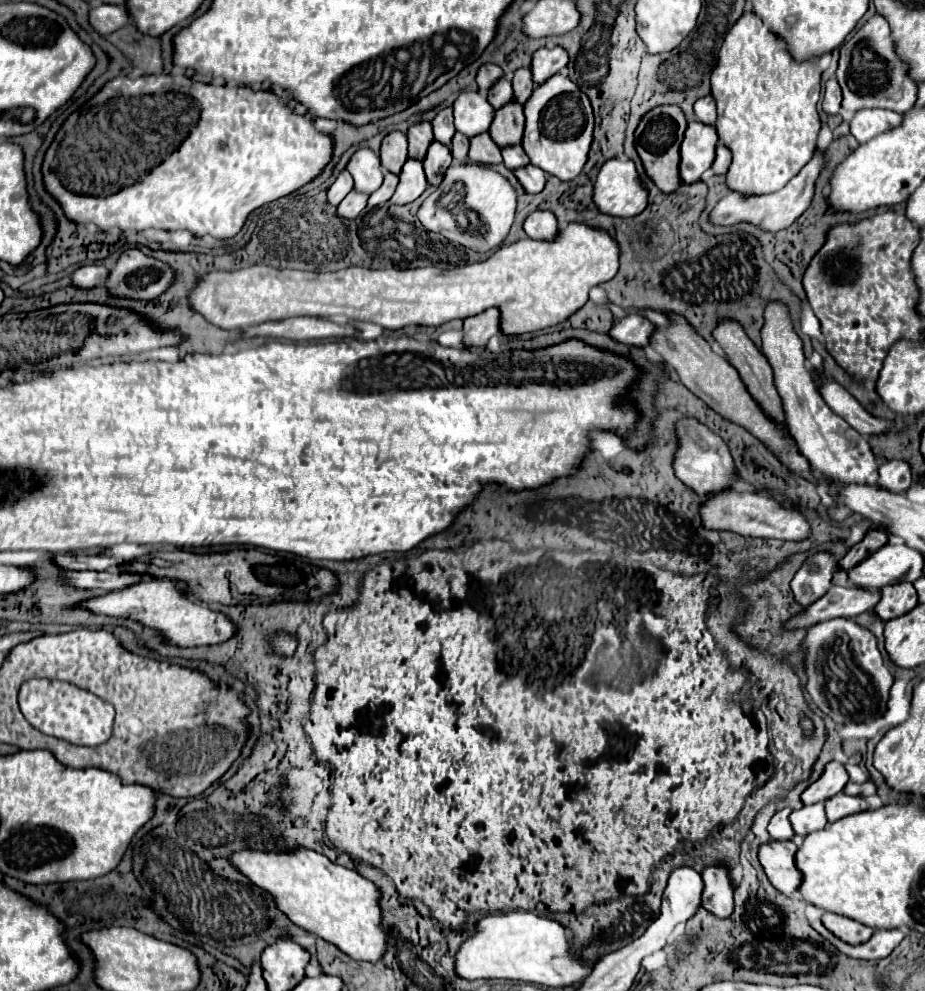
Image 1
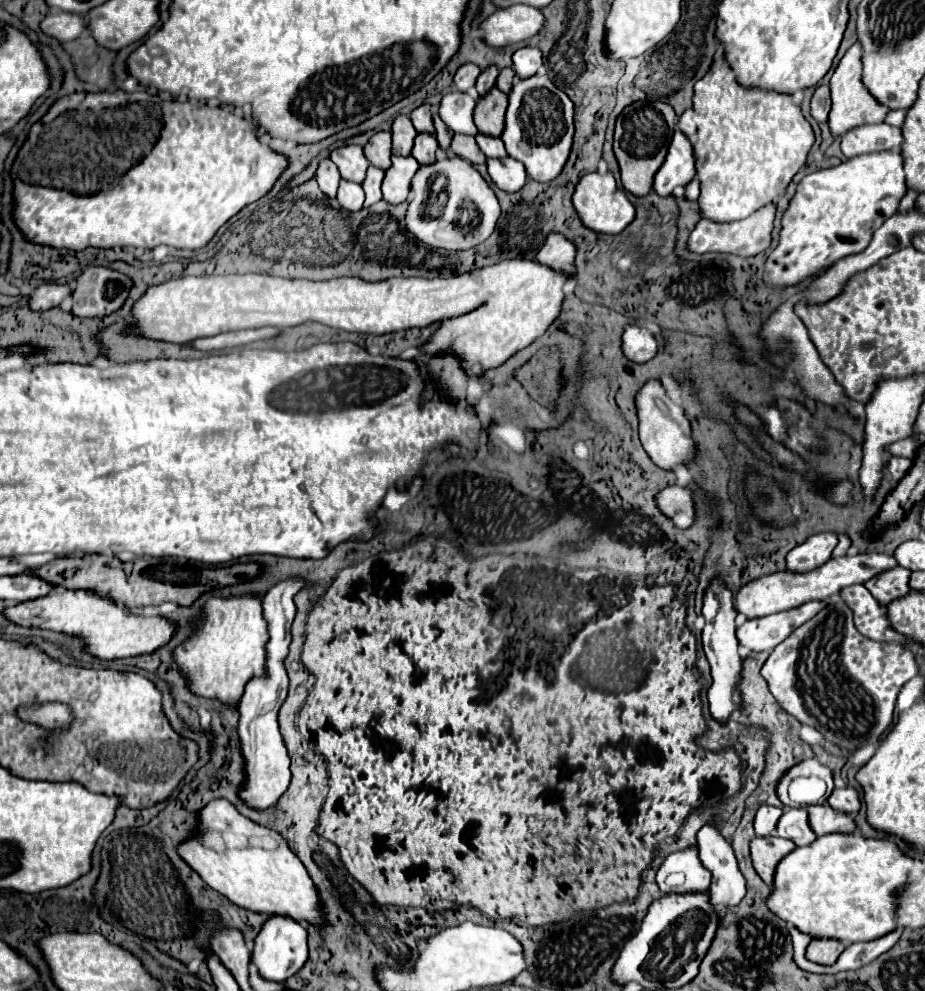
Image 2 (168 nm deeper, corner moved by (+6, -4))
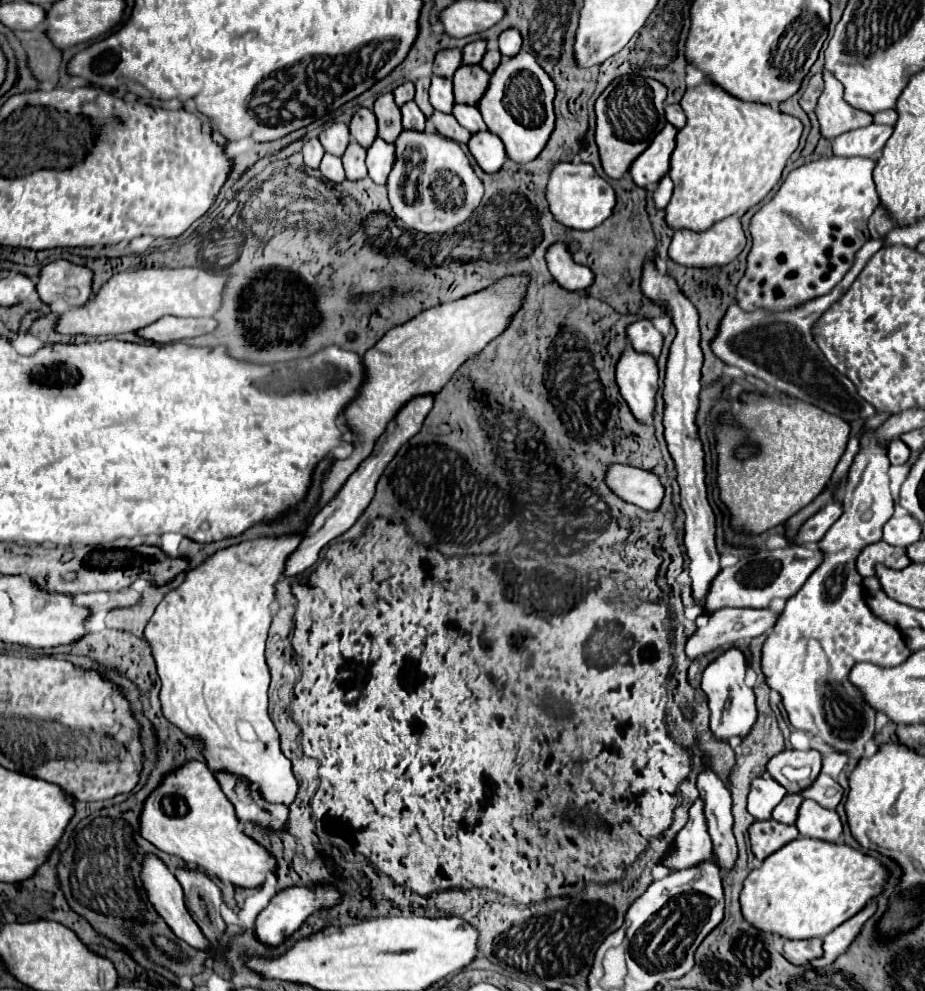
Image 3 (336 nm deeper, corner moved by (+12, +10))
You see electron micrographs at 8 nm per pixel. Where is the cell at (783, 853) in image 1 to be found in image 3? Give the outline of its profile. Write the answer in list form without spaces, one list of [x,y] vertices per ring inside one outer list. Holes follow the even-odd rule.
[[[756,820],[750,826],[750,842],[752,842],[752,852],[758,860],[768,858],[772,852],[780,850],[788,842],[798,838],[796,826],[780,824],[776,820]]]

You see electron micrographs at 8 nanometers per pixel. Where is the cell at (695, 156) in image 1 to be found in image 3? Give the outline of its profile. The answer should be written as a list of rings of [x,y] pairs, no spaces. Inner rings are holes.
[[[666,124],[662,132],[650,142],[650,146],[632,162],[630,176],[636,186],[646,188],[648,184],[658,184],[660,178],[668,174],[676,134],[678,130],[672,124]]]

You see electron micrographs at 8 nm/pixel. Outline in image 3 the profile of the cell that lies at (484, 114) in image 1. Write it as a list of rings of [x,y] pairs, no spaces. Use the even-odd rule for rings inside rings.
[[[432,76],[432,84],[430,84],[430,104],[434,106],[434,110],[440,110],[440,112],[450,114],[450,110],[454,106],[452,80],[440,78],[440,76]]]

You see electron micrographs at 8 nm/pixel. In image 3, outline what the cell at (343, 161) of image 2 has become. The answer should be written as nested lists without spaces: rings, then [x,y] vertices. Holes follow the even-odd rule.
[[[336,122],[332,126],[328,126],[326,130],[320,132],[318,140],[322,142],[324,150],[334,154],[334,156],[340,156],[344,154],[344,146],[348,146],[348,140],[350,140],[350,130],[346,124],[342,122]]]

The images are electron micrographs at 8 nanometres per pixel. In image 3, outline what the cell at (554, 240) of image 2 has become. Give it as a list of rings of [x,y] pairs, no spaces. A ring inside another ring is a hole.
[[[552,246],[548,252],[548,268],[556,282],[568,292],[586,292],[594,282],[592,270],[576,264],[564,246]]]

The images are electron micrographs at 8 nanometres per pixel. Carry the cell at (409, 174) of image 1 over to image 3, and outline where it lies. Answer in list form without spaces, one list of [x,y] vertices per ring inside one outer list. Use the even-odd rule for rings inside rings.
[[[376,138],[372,146],[366,150],[366,168],[368,176],[376,182],[382,184],[388,180],[388,170],[392,170],[392,158],[394,158],[394,146],[384,142],[382,138]]]

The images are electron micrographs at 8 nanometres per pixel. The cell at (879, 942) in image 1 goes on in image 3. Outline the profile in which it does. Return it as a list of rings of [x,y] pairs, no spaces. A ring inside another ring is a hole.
[[[870,900],[858,914],[854,914],[850,920],[842,922],[836,930],[832,930],[830,934],[824,936],[822,940],[822,948],[824,948],[824,956],[818,958],[816,962],[810,962],[812,968],[826,968],[830,966],[840,954],[844,954],[844,950],[850,946],[850,942],[854,940],[854,936],[860,932],[860,928],[864,926],[864,922],[876,912],[876,902]]]

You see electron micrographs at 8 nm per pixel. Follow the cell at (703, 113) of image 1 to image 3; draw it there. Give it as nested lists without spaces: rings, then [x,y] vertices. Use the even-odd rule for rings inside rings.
[[[670,104],[666,106],[666,120],[674,126],[674,128],[684,128],[686,124],[686,116],[684,116],[684,110],[680,108],[680,104]]]

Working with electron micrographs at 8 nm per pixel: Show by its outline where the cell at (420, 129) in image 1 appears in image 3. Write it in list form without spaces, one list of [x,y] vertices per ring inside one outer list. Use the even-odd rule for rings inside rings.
[[[392,94],[378,96],[372,112],[376,114],[376,120],[378,120],[378,136],[388,144],[392,144],[396,140],[396,134],[400,134],[402,130],[402,114]]]

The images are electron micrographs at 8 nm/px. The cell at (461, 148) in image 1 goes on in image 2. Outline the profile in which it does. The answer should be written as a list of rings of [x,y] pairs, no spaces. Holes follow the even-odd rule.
[[[434,108],[434,126],[436,126],[436,140],[438,140],[440,148],[442,148],[442,150],[448,150],[450,144],[452,144],[452,136],[454,136],[454,132],[440,120],[436,108]]]

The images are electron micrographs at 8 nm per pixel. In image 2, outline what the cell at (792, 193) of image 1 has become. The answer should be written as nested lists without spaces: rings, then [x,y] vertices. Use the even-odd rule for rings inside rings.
[[[774,202],[756,210],[748,218],[736,220],[736,222],[714,222],[714,220],[704,218],[692,230],[690,240],[688,240],[688,248],[698,254],[702,254],[702,252],[732,252],[738,256],[754,256],[770,246],[774,218],[776,218],[776,204]]]

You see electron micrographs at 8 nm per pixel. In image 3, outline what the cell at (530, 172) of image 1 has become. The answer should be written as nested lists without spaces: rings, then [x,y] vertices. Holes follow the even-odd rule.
[[[490,130],[472,134],[470,140],[468,140],[468,150],[474,156],[476,164],[484,172],[496,172],[496,170],[500,170],[500,166],[506,160],[504,146],[502,146],[500,138],[496,138],[496,134],[492,134]]]

